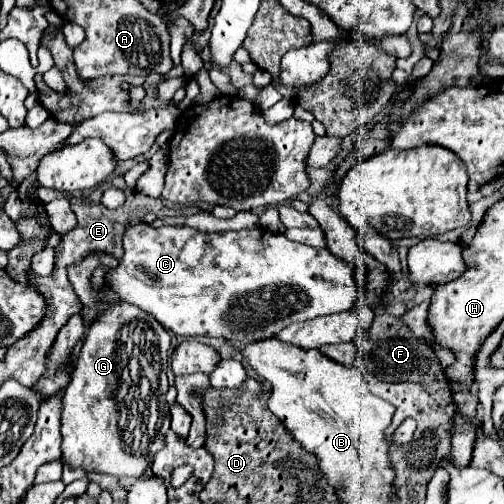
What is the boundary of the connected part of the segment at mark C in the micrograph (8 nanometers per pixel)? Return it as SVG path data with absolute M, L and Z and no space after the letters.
M138 224L128 228L122 239L124 248L124 259L122 263L114 270L108 271L104 276L104 284L120 298L132 304L138 304L142 310L150 312L166 330L174 332L176 336L184 336L184 338L192 338L192 336L208 336L208 338L224 338L224 340L232 340L232 342L240 342L240 344L252 344L258 340L266 340L270 336L276 336L282 328L294 324L294 322L304 322L304 320L312 320L318 316L326 316L326 314L338 314L338 312L346 312L352 308L352 304L358 300L358 282L356 282L356 268L334 258L326 248L312 248L306 244L298 244L288 240L284 234L274 234L270 230L238 230L238 232L200 232L196 228L190 226L162 226L162 228L152 228L148 224Z

